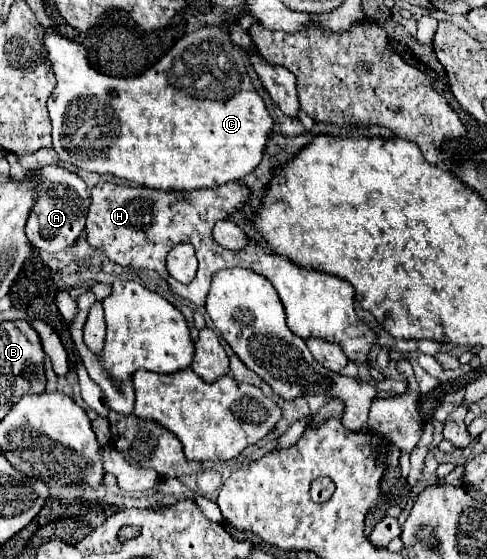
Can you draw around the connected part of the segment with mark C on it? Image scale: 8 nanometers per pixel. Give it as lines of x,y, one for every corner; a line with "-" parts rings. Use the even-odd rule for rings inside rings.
239,16
221,26
201,26
191,34
185,34
157,64
133,78
113,78
97,72
89,66
83,46
65,40
55,30
47,32
45,50
57,78
47,108
53,124
53,150
59,160
87,172
113,174
157,190
215,188
231,180
241,180
253,172
273,134
273,118
247,74
243,56
233,48
229,28
235,20
239,20
-
199,76
209,76
217,82
213,82
215,86
209,86
211,82
199,82

